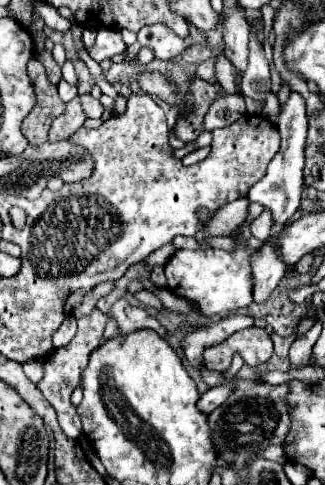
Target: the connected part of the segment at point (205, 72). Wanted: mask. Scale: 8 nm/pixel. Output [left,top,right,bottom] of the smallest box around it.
[197,56,217,84]

